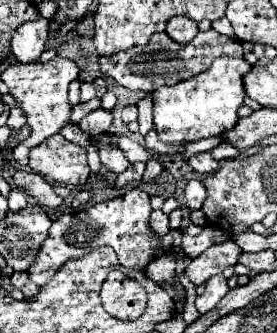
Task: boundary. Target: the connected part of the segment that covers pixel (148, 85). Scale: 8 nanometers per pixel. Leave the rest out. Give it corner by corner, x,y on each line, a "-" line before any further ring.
209,29
207,33
197,33
197,37
189,45
175,43
167,33
157,33
157,35
151,35
145,47
131,47
129,51
121,51
121,55
113,55
113,59
105,59
105,55
99,57
99,69
103,75
115,79
119,85
131,91
153,93
159,87
175,85
197,73
207,71
213,59
217,57
243,57
243,45
237,41
231,41
229,37
213,29

